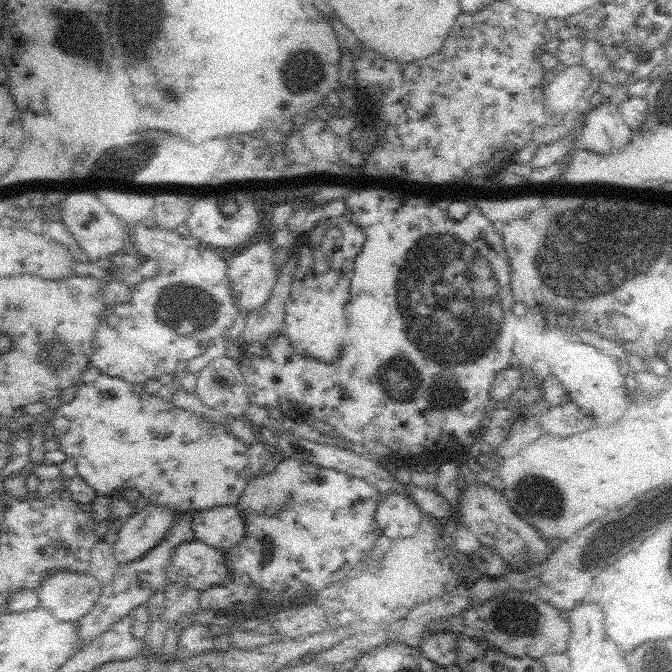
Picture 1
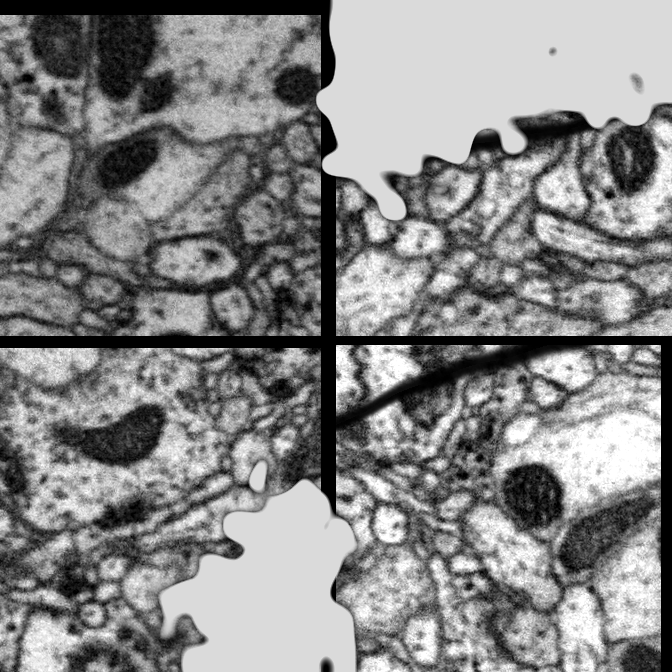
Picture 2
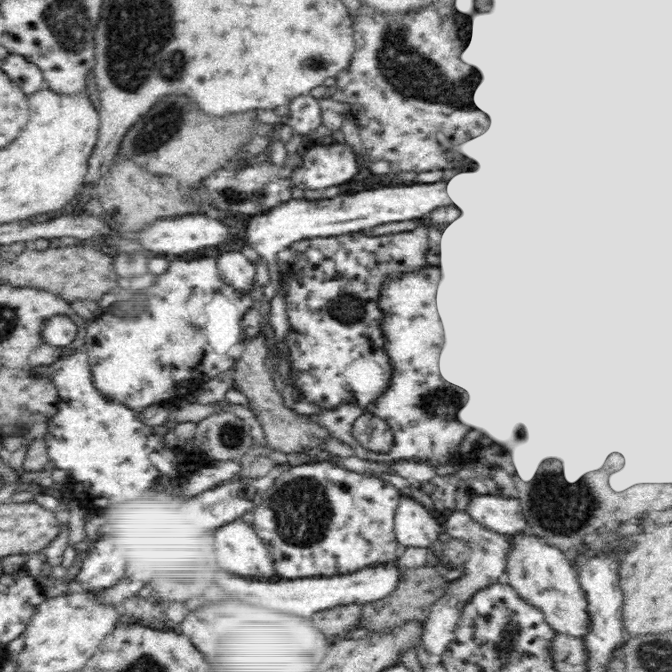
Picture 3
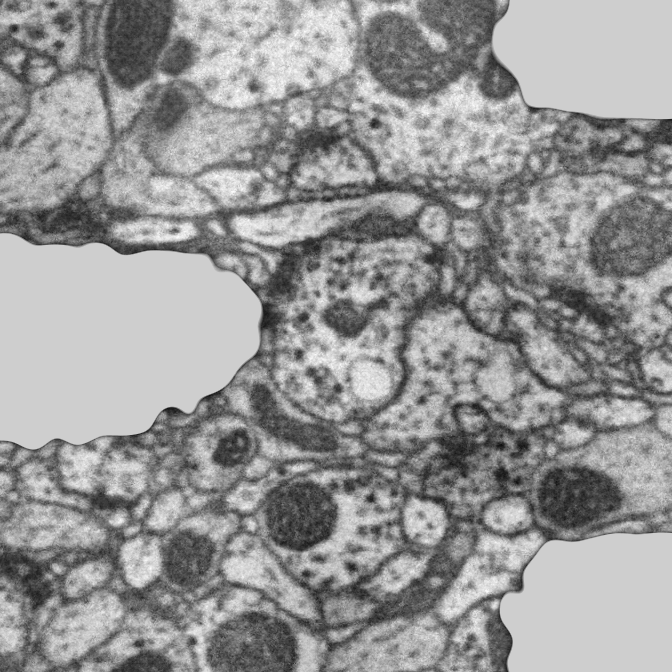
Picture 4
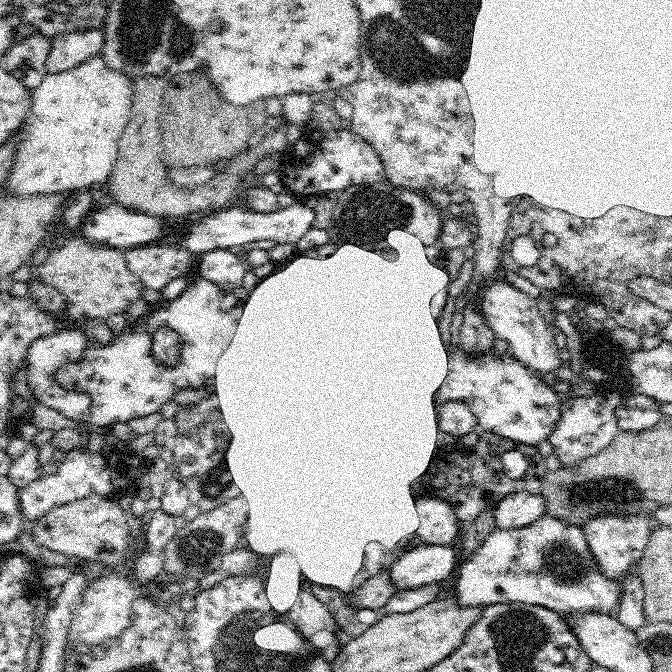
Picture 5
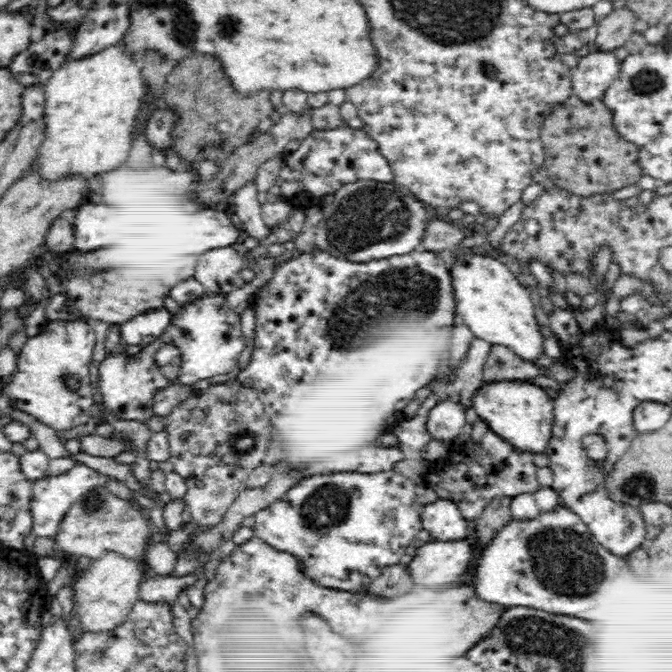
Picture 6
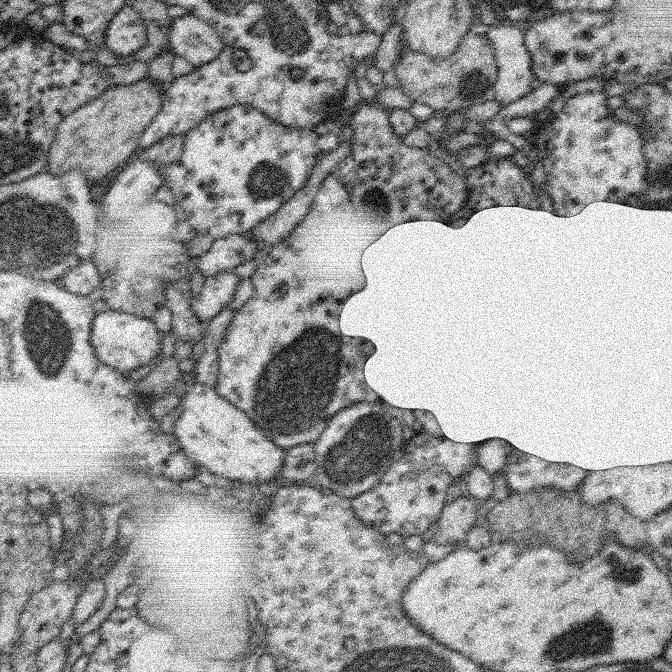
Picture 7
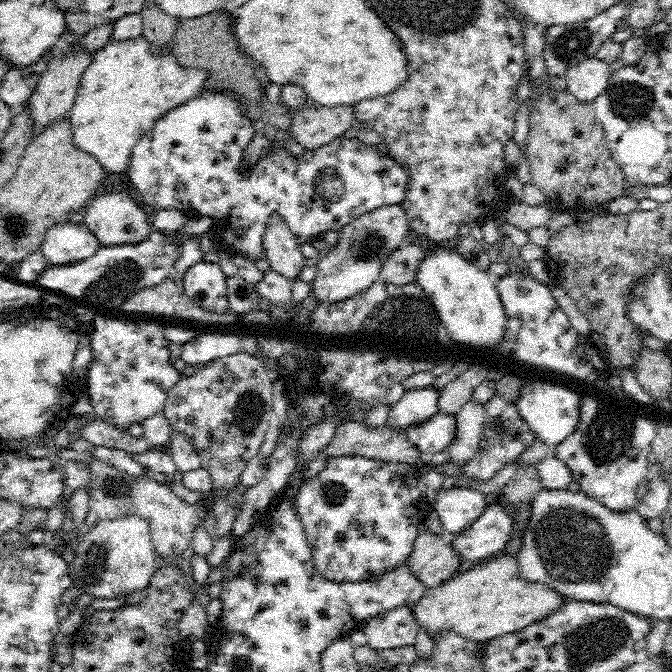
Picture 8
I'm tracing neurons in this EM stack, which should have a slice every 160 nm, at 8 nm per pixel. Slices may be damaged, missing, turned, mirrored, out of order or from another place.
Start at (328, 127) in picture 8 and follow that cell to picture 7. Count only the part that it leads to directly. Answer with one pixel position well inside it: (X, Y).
(458, 516)

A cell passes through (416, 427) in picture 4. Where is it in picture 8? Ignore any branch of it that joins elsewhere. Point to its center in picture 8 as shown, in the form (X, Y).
(552, 408)

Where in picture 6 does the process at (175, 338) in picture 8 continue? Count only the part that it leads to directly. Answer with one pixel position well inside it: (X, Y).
(148, 326)

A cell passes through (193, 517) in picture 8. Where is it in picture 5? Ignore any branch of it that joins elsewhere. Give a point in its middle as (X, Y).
(96, 529)

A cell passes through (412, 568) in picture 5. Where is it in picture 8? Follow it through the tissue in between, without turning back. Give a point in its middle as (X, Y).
(486, 537)

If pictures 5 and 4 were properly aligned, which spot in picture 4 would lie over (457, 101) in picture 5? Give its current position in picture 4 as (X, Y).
(457, 101)

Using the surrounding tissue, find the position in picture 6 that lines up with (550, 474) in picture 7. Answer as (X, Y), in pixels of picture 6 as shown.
(202, 119)

